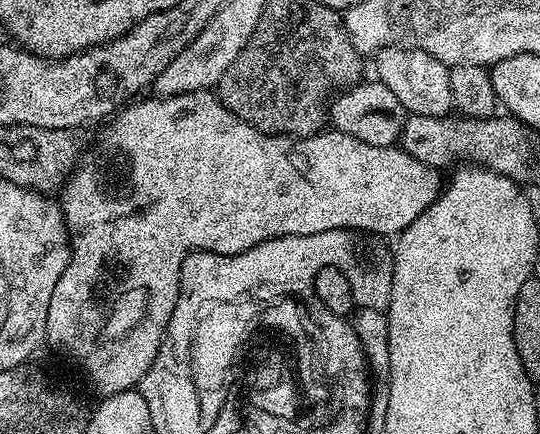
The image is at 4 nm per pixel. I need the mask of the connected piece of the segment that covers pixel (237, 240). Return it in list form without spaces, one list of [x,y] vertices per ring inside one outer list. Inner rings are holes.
[[[207,89],[173,97],[151,96],[145,96],[121,108],[103,126],[105,129],[101,131],[100,138],[93,145],[91,142],[90,148],[83,154],[82,159],[76,162],[75,169],[58,194],[60,212],[64,215],[64,226],[68,229],[70,252],[66,271],[62,271],[57,285],[54,286],[54,295],[50,295],[50,307],[46,307],[44,336],[47,344],[52,344],[62,356],[69,357],[74,364],[80,365],[81,371],[92,380],[93,387],[100,395],[136,389],[143,382],[146,371],[152,369],[160,345],[164,342],[164,335],[168,331],[170,315],[178,303],[180,268],[189,253],[238,255],[270,239],[286,235],[318,235],[322,231],[335,229],[365,229],[368,233],[399,235],[406,227],[410,227],[410,223],[414,223],[414,219],[418,219],[418,215],[422,215],[422,211],[426,211],[426,207],[430,207],[430,203],[434,203],[434,199],[438,199],[442,188],[441,170],[433,169],[426,163],[418,163],[418,159],[414,159],[399,147],[374,147],[370,143],[362,143],[362,139],[354,139],[354,135],[335,131],[321,131],[309,137],[284,137],[280,133],[263,133],[250,123],[238,119],[238,115],[231,113],[220,102],[215,92]]]

